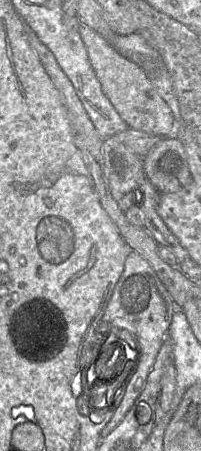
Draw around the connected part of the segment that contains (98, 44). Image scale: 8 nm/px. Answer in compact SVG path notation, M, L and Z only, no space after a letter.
M80 25L79 34L103 93L129 128L159 137L174 135L177 122L170 107L155 90L146 72L117 52L108 41L89 26Z

